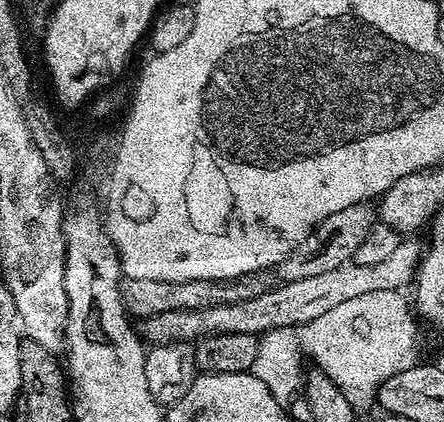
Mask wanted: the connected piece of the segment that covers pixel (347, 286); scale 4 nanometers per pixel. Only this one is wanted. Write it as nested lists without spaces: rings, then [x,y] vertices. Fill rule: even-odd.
[[[416,238],[401,239],[396,249],[374,266],[362,266],[349,262],[337,266],[334,270],[317,274],[314,278],[301,278],[299,282],[277,283],[270,286],[266,294],[258,298],[248,298],[246,302],[230,305],[194,309],[180,309],[153,316],[143,328],[141,335],[149,343],[169,344],[172,341],[194,342],[215,333],[250,334],[259,337],[275,328],[299,329],[299,324],[312,324],[323,316],[331,314],[343,304],[359,302],[363,296],[383,294],[386,290],[404,290],[415,281],[416,270],[420,266],[422,244]]]

